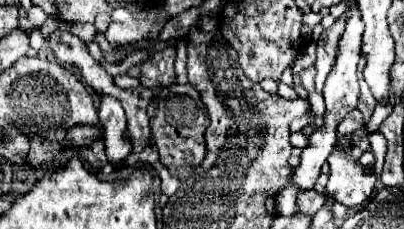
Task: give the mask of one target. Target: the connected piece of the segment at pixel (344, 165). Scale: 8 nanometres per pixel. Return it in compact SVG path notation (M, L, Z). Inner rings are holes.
M347 148L335 150L327 162L331 166L327 192L335 198L335 202L345 206L363 204L373 194L377 178L365 174L359 160L353 160Z

